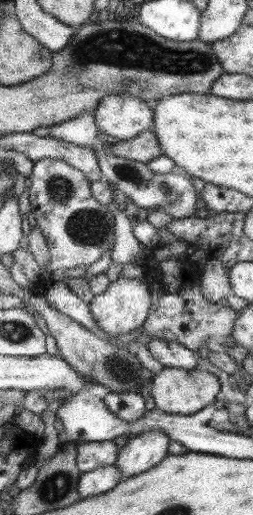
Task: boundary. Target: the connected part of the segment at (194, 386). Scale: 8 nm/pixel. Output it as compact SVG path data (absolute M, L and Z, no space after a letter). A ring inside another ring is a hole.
M164 367L159 370L152 377L150 387L155 409L159 412L177 415L196 414L199 409L203 410L205 406L213 404L215 395L221 390L219 379L209 372L185 371L173 367Z

